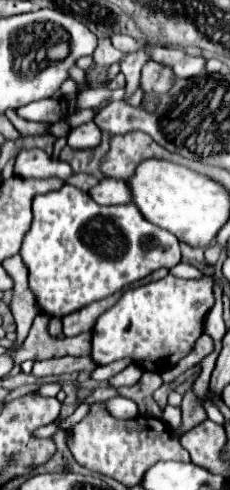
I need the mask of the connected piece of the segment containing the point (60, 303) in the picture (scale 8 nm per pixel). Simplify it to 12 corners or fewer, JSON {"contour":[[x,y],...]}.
{"contour":[[64,184],[32,202],[20,256],[64,318],[156,268],[178,238]]}

